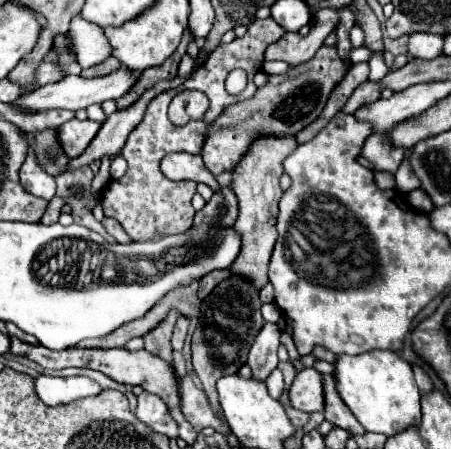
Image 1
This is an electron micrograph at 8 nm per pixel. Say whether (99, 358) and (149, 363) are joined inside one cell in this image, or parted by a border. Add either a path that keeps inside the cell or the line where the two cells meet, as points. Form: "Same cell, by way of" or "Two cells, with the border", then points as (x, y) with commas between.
Same cell, by way of (124, 361)

